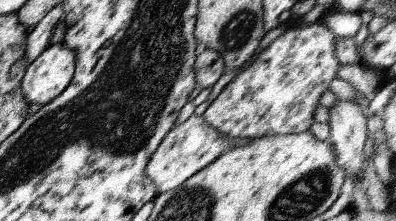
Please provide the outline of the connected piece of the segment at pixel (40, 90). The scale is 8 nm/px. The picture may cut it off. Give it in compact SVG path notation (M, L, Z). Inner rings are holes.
M59 38L48 45L27 67L22 92L30 105L45 105L70 83L76 68L75 54Z

